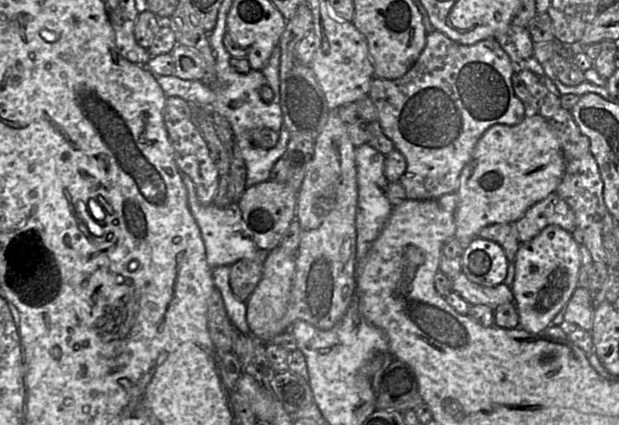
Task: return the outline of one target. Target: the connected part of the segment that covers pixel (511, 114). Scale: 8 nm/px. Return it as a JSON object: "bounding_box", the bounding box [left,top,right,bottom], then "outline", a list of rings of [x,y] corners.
{"bounding_box":[368,30,526,200],"outline":[[[434,30],[427,34],[424,49],[404,76],[394,80],[372,79],[368,96],[375,106],[377,120],[383,133],[406,160],[406,171],[400,183],[408,199],[427,200],[456,193],[460,174],[471,160],[481,136],[495,124],[513,126],[524,120],[526,106],[514,92],[513,73],[510,58],[496,39],[488,38],[473,45],[463,45]]]}

